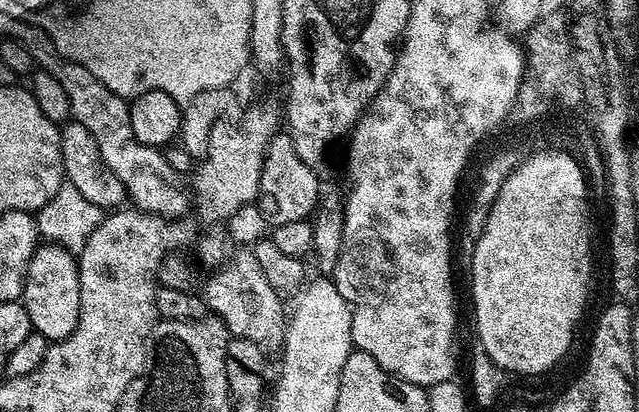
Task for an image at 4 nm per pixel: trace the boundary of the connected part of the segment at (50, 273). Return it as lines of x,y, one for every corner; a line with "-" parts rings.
56,244
38,245
23,279
23,301
36,333
42,334
50,343
71,336
75,324
79,324
81,307
81,285
74,251

